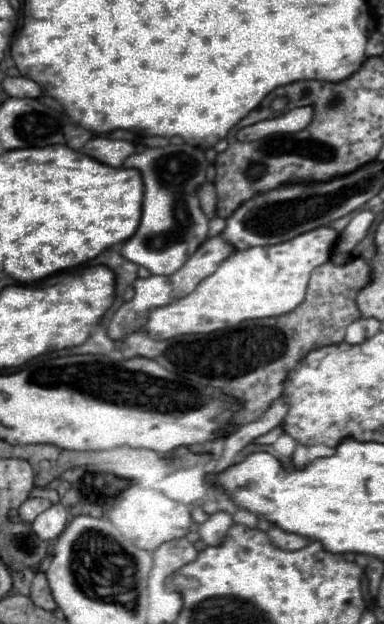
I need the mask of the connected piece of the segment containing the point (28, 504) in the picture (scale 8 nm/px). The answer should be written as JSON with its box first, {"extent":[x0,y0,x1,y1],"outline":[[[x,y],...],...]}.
{"extent":[20,499,52,523],"outline":[[[28,499],[28,501],[24,501],[24,503],[20,505],[20,517],[22,517],[22,521],[32,523],[32,521],[34,521],[42,511],[46,511],[50,505],[52,505],[52,503],[50,503],[48,499]]]}

